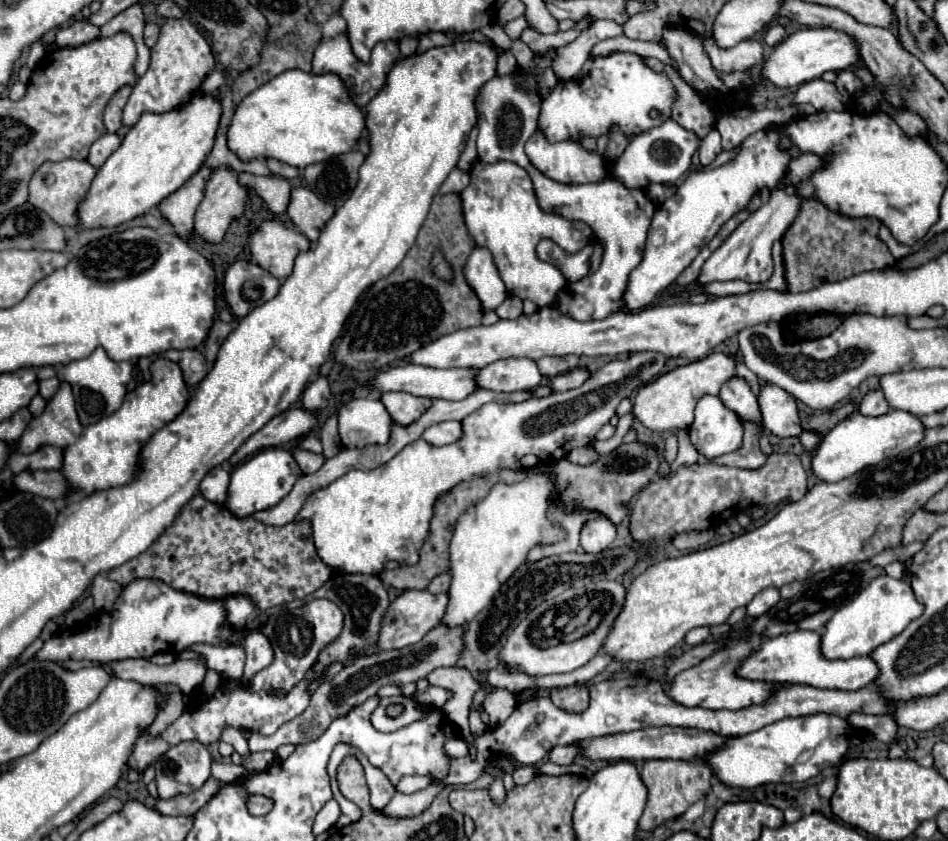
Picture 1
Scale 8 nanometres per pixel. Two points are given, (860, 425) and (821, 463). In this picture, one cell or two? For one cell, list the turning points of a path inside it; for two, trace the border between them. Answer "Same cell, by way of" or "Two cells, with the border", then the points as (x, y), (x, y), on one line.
Same cell, by way of (859, 425)

